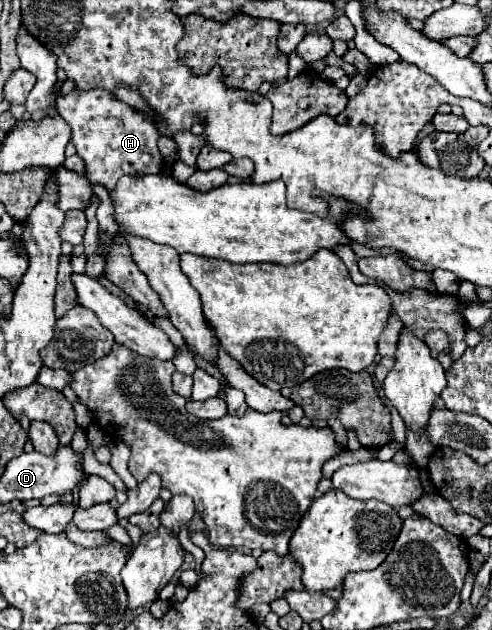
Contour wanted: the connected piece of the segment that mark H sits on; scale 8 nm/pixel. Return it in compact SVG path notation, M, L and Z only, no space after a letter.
M74 89L68 95L58 95L56 109L72 127L72 143L78 157L84 159L86 179L90 183L98 183L112 191L116 181L124 175L142 177L162 171L164 157L158 151L158 139L162 137L160 131L144 113L124 105L114 97L114 93L108 93L108 89Z

